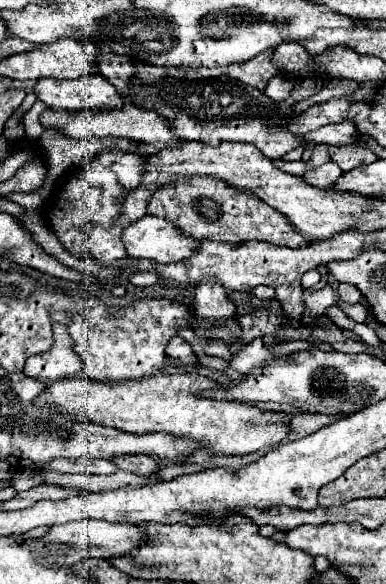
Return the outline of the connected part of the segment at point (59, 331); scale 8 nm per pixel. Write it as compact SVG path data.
M55 324L53 332L55 332L55 346L37 356L29 356L23 368L25 376L43 382L55 382L55 380L73 378L81 372L83 364L77 352L73 350L71 338L65 332L65 328Z

